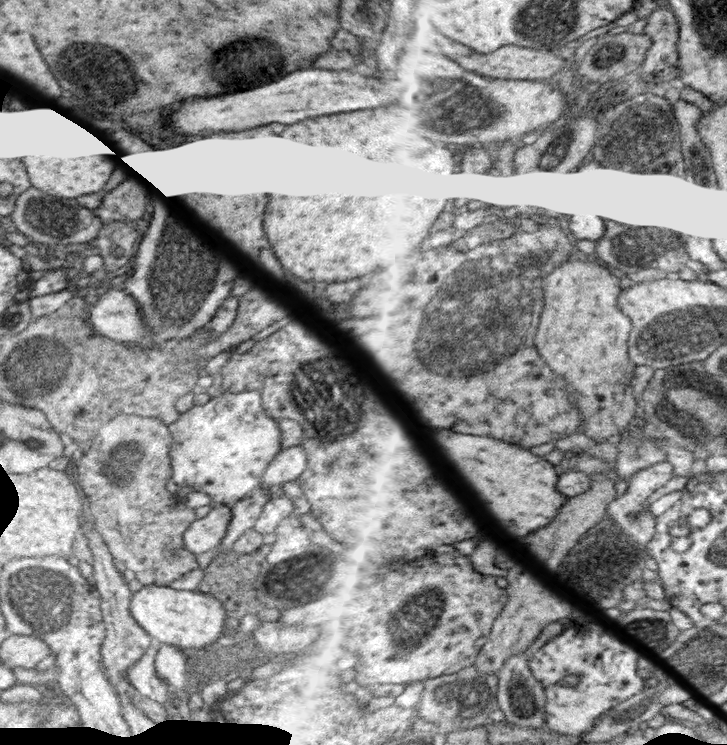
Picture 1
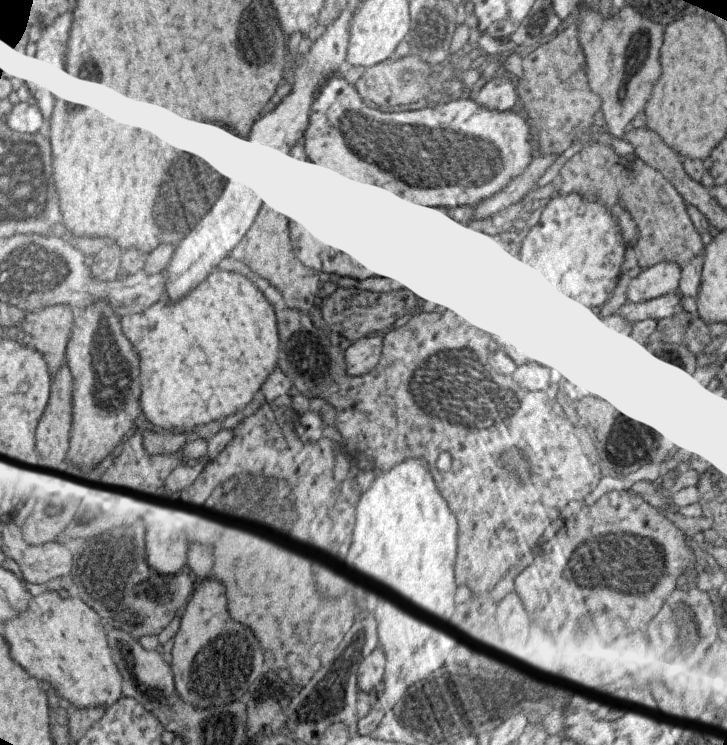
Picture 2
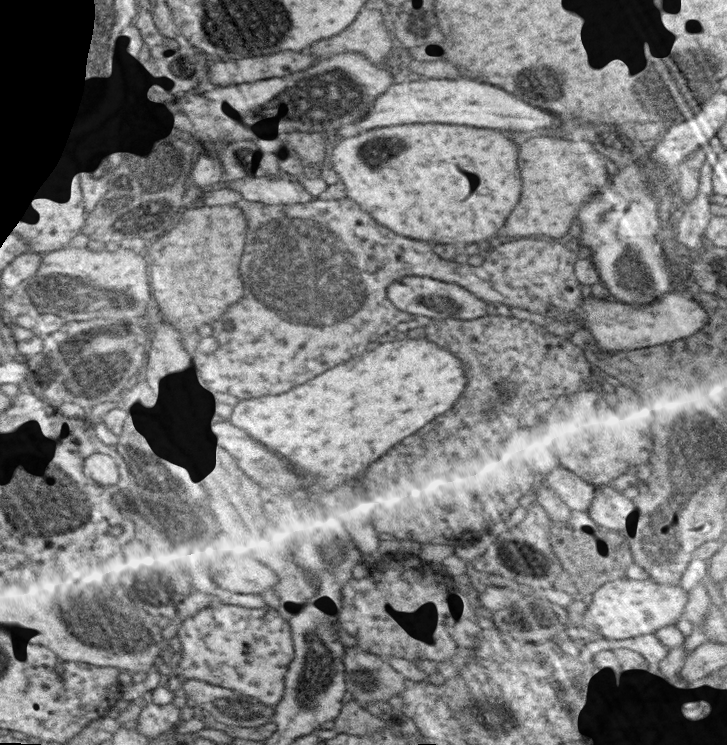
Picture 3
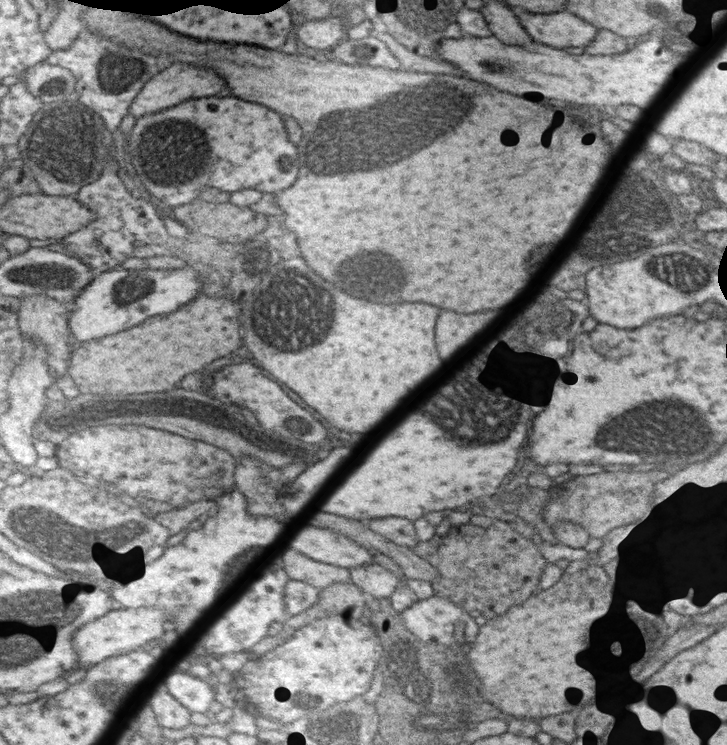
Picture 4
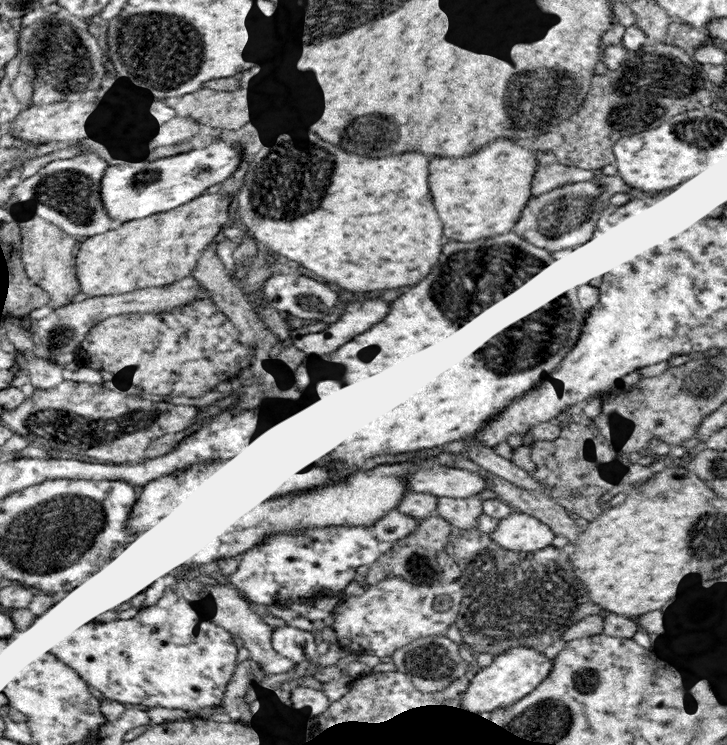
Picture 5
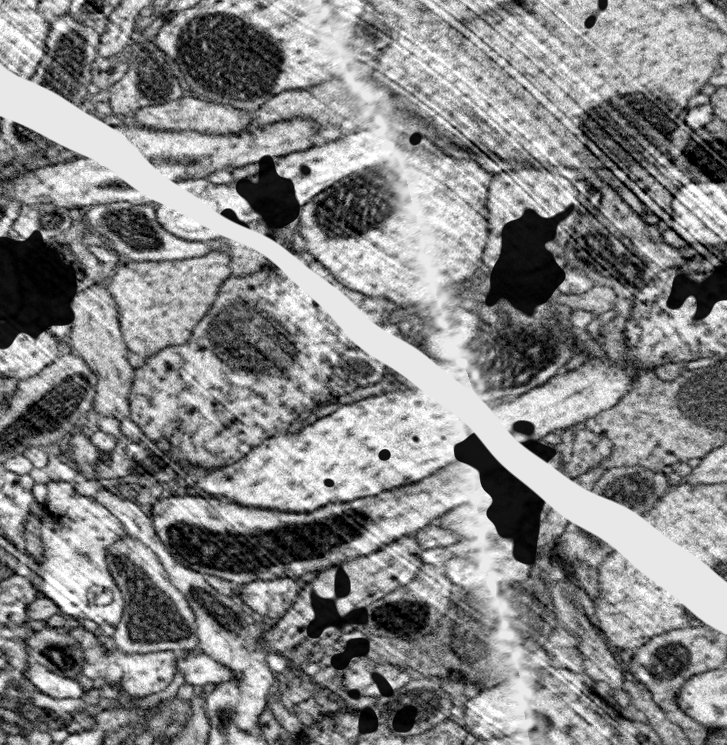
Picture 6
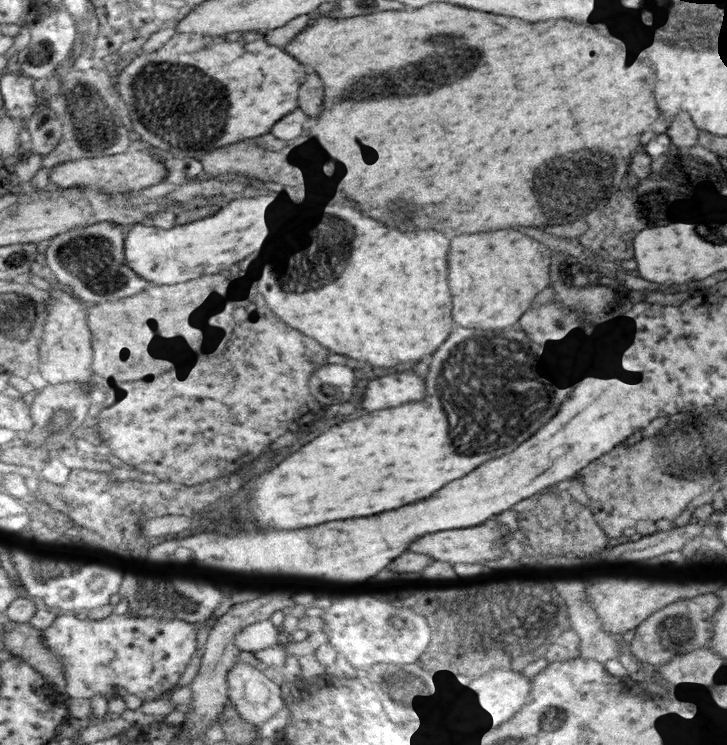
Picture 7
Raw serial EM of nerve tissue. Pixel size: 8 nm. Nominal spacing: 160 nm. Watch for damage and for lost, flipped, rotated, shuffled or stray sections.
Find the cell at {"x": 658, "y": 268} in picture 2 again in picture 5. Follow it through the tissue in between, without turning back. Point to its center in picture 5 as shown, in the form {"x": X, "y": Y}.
{"x": 517, "y": 532}

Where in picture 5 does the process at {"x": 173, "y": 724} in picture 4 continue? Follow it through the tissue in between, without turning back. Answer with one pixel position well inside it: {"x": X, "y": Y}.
{"x": 223, "y": 605}

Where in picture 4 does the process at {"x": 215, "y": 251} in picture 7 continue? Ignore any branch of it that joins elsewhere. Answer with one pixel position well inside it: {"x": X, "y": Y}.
{"x": 120, "y": 298}

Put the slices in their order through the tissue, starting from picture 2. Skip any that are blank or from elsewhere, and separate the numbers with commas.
2, 1, 3, 6, 7, 5, 4

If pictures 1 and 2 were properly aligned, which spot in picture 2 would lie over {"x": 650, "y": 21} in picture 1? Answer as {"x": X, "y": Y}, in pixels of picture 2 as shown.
{"x": 9, "y": 537}

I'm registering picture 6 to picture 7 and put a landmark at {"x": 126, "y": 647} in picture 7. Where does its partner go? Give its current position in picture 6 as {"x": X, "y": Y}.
{"x": 122, "y": 658}

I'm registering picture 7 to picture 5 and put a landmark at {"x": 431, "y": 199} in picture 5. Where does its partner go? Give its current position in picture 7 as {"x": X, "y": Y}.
{"x": 444, "y": 282}

